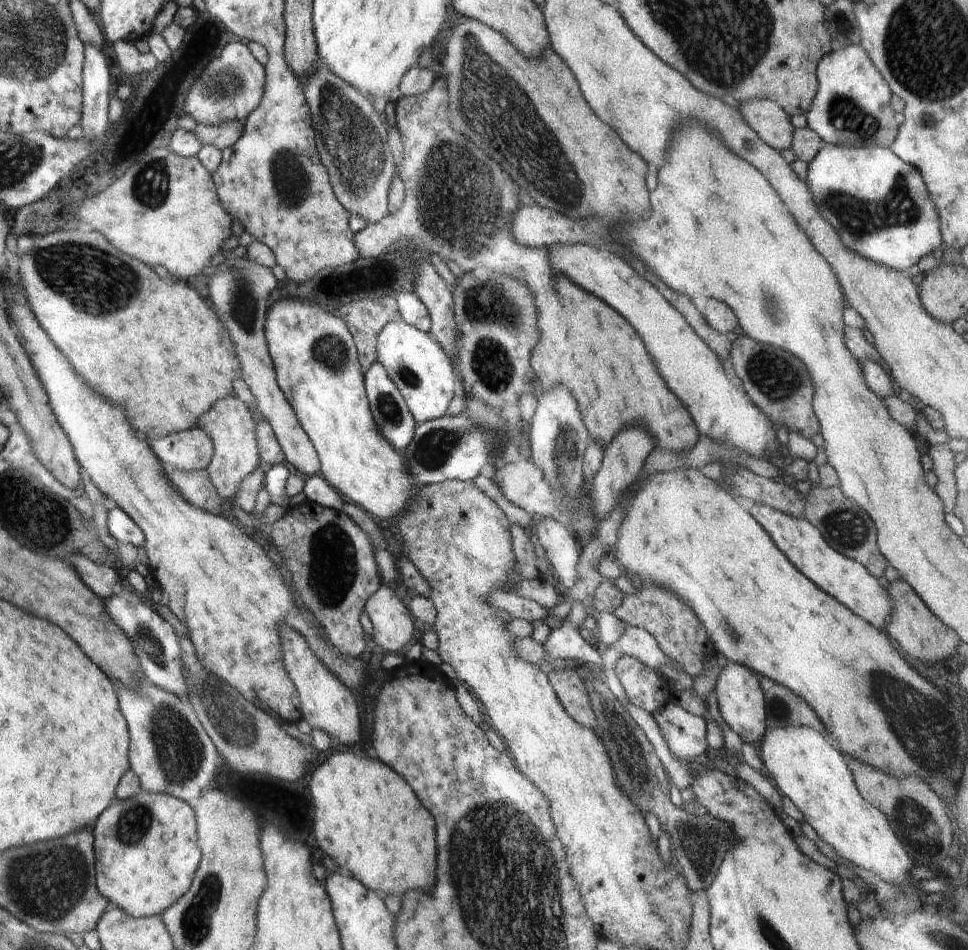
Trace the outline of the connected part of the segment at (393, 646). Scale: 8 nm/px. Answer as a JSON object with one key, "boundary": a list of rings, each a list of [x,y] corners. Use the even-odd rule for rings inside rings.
{"boundary":[[[382,583],[366,601],[364,610],[373,626],[373,639],[387,653],[399,653],[414,634],[412,614],[394,593],[393,585]]]}

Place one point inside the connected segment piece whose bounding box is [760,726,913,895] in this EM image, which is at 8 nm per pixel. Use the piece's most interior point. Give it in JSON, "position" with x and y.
{"position":[806,769]}

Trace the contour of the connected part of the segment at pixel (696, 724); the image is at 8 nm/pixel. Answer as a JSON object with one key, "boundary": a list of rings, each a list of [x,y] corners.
{"boundary":[[[671,702],[655,709],[652,715],[672,756],[684,764],[707,762],[706,755],[711,751],[706,743],[705,716],[693,716]]]}

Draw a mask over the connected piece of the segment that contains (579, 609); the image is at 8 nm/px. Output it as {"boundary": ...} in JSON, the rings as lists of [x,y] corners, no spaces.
{"boundary":[[[572,601],[570,613],[563,624],[551,630],[549,637],[543,643],[544,658],[536,664],[542,672],[553,668],[554,660],[564,658],[570,662],[598,665],[604,672],[602,657],[582,635],[584,615],[587,614],[587,604]]]}

